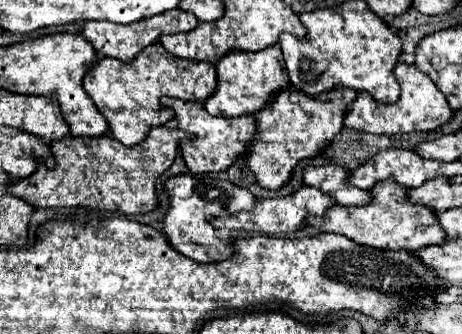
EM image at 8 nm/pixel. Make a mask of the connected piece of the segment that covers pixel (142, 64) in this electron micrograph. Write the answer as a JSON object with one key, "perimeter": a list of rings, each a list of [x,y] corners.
{"perimeter":[[[153,44],[147,50],[139,52],[133,62],[121,62],[117,58],[101,58],[83,80],[85,92],[93,98],[97,110],[105,116],[111,128],[111,136],[125,146],[135,146],[147,138],[147,134],[169,122],[175,114],[171,108],[159,104],[161,96],[183,98],[201,102],[215,92],[217,72],[213,64],[199,64],[191,60],[181,60],[171,56],[161,44]]]}

